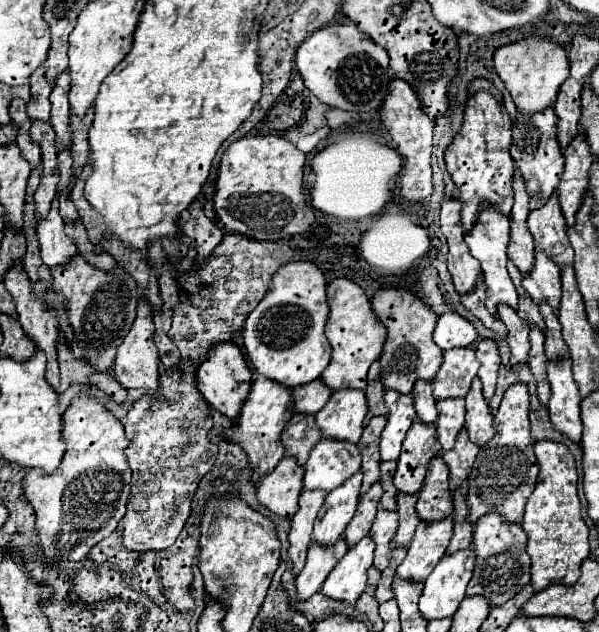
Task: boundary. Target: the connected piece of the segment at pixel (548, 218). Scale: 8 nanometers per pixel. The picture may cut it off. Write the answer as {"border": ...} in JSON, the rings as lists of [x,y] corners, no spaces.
{"border":[[[553,195],[541,209],[531,211],[527,225],[535,241],[535,251],[543,251],[559,269],[573,265],[573,247],[567,237],[561,209],[557,207],[557,195]]]}

